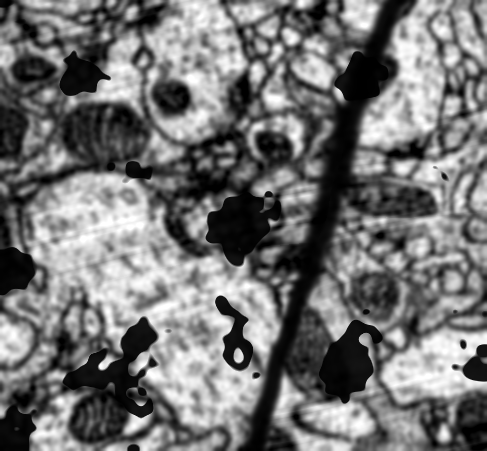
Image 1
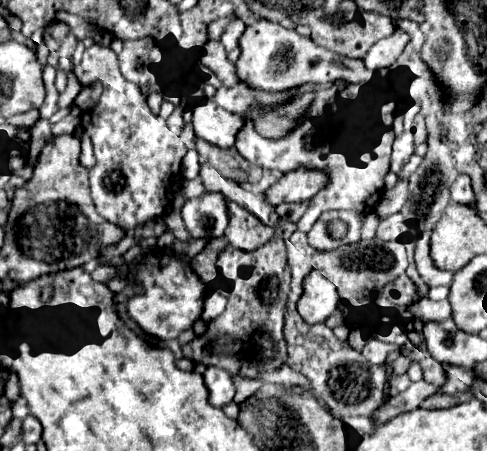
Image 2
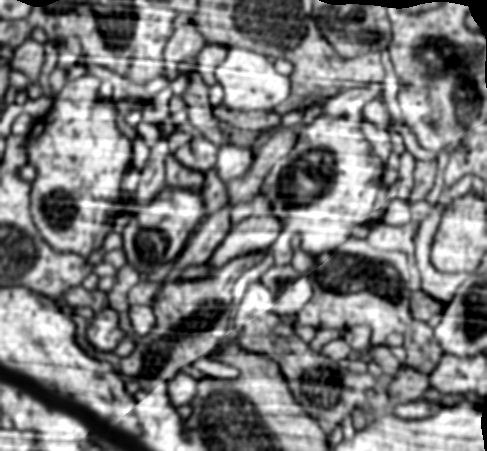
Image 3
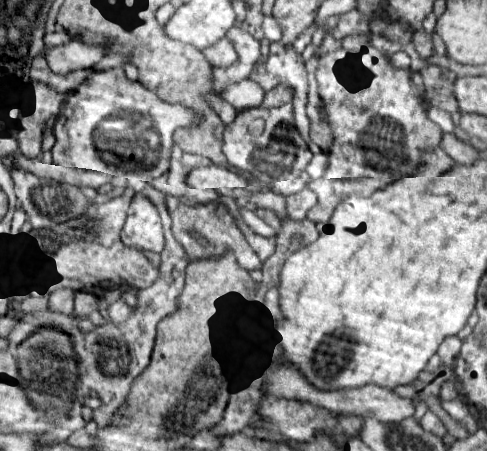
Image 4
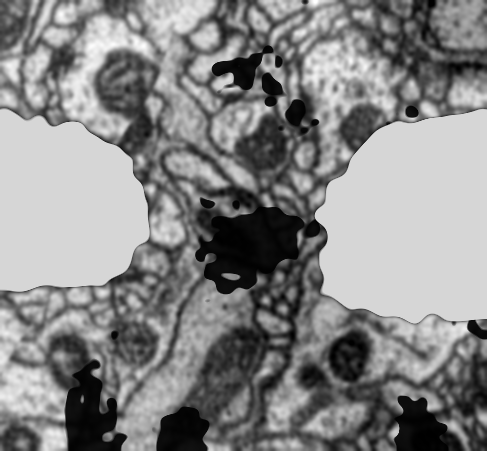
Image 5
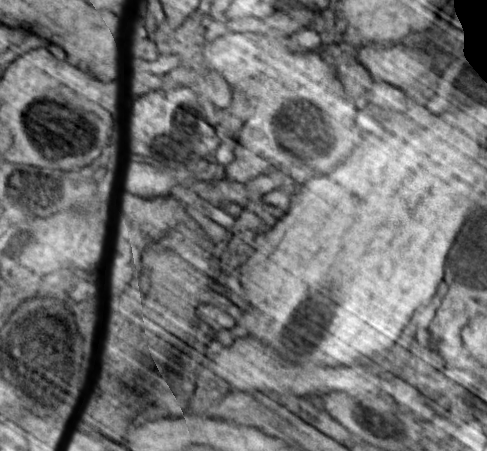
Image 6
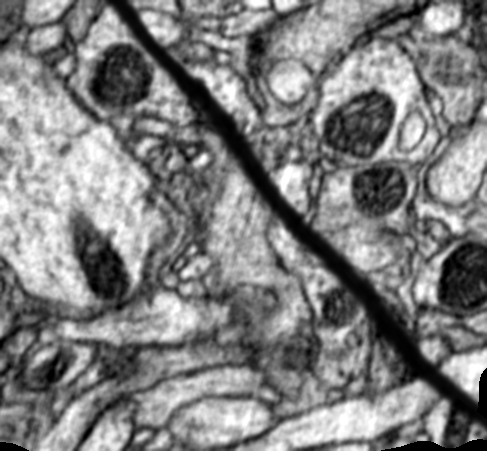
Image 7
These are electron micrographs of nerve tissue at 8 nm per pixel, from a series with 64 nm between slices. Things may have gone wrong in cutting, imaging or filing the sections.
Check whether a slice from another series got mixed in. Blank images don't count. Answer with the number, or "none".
none

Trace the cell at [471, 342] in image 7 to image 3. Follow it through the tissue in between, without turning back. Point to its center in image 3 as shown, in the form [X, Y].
[409, 386]

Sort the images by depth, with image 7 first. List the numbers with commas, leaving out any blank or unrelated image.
7, 6, 4, 5, 3, 1, 2

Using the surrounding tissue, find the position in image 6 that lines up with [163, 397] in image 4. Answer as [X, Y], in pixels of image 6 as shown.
[120, 365]

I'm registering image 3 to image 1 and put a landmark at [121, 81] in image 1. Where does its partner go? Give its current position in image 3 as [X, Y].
[12, 197]

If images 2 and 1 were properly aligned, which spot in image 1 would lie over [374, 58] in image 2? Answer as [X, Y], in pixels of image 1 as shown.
[428, 2]

